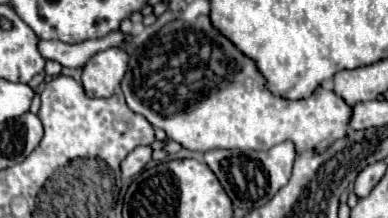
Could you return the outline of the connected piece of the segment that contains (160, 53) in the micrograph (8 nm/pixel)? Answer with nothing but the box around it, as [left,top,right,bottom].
[120,16,350,152]

